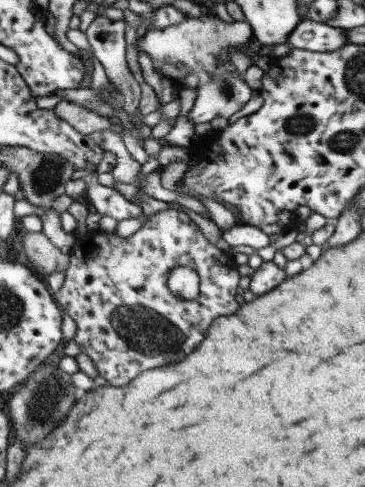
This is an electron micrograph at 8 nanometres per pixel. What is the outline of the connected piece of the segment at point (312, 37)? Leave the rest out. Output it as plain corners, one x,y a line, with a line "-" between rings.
300,20
286,42
292,49
307,49
314,52
330,52
349,45
343,29
329,27
315,20

